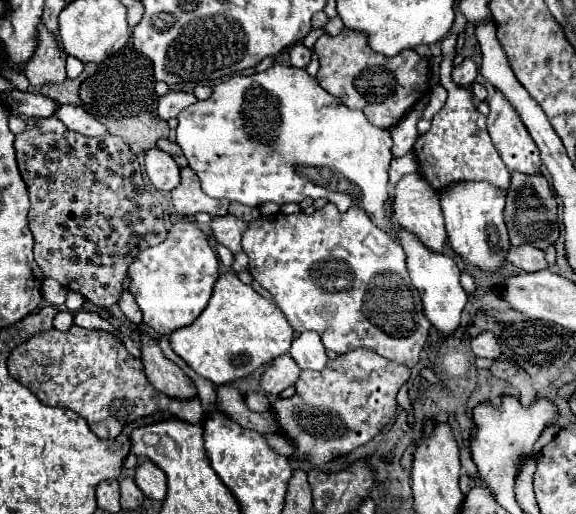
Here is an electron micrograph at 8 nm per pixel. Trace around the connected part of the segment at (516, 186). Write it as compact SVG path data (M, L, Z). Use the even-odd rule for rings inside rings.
M512 172L512 182L510 182L510 192L506 196L506 210L504 210L504 220L510 232L510 242L512 246L524 246L532 244L536 248L548 248L554 244L560 236L558 228L558 216L556 216L556 196L550 190L550 184L542 174L536 176L524 176L520 172Z

